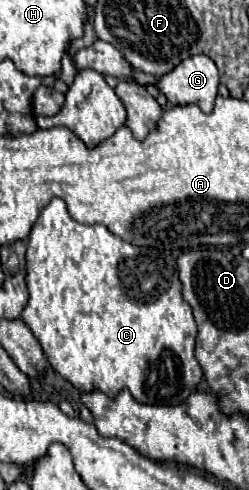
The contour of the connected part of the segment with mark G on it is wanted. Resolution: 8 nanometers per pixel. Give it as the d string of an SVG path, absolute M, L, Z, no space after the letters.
M198 54L184 60L170 74L160 76L158 90L166 94L168 102L174 106L196 104L202 112L210 114L218 94L218 84L220 78L216 64L208 56Z

